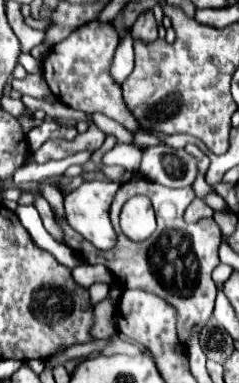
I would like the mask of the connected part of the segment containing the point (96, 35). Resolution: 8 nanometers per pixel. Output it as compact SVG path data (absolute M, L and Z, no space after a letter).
M91 21L77 31L73 31L65 41L53 45L49 55L43 59L43 77L51 89L51 93L65 105L83 111L85 115L103 113L117 123L125 125L129 131L139 131L137 121L123 105L121 87L109 75L109 63L117 49L117 31L109 23Z

